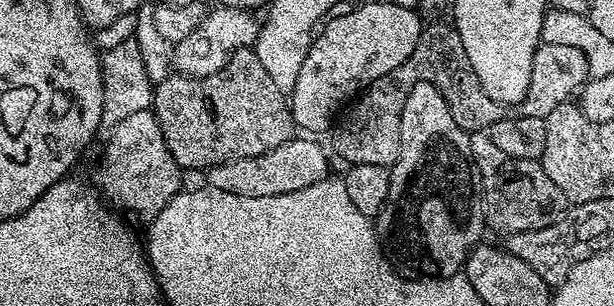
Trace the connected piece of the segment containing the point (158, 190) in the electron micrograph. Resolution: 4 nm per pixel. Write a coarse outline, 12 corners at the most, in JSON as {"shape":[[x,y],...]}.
{"shape":[[154,110],[110,128],[94,186],[154,219],[184,186]]}

